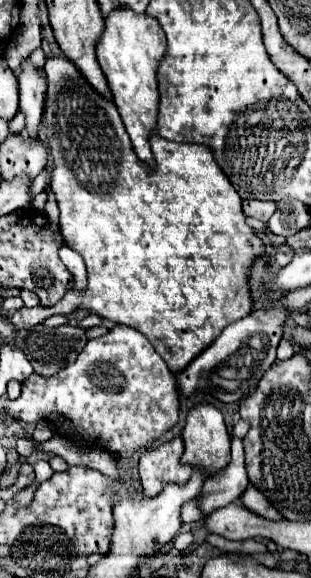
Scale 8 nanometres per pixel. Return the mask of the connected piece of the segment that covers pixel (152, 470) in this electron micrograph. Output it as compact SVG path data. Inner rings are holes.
M177 436L157 448L141 452L139 478L147 496L157 496L167 482L185 482L191 476L191 466L181 464L183 440Z

